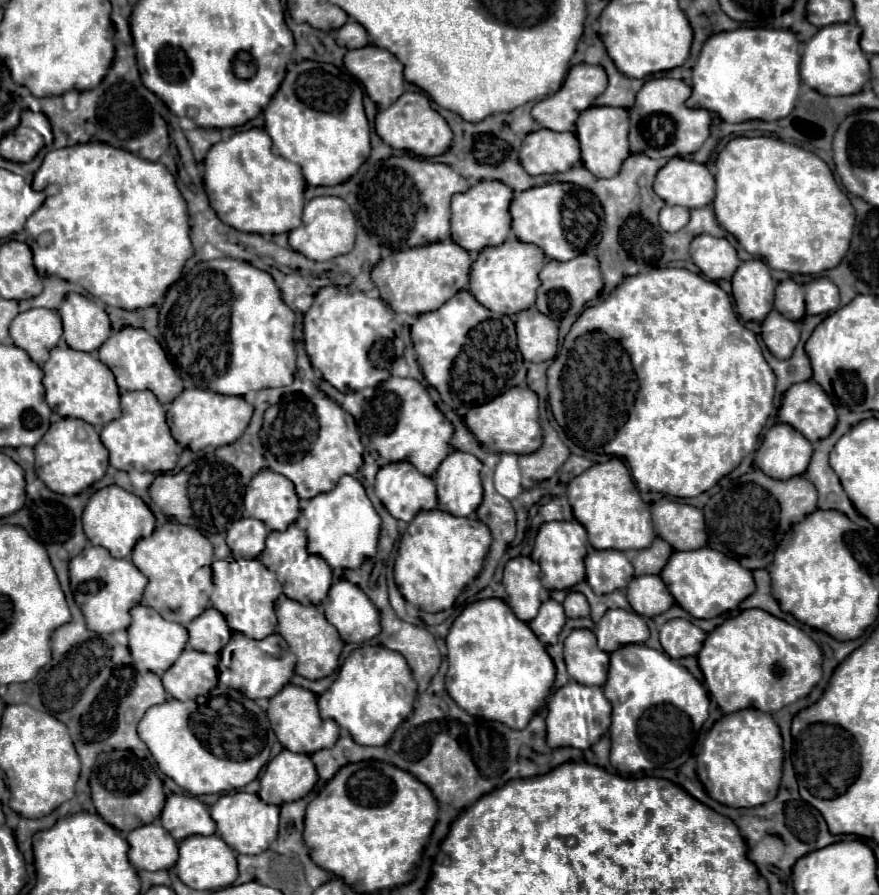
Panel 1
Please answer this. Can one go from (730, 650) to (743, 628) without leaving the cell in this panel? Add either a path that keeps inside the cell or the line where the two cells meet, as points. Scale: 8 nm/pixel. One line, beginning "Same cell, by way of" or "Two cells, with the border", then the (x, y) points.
Same cell, by way of (733, 639)

